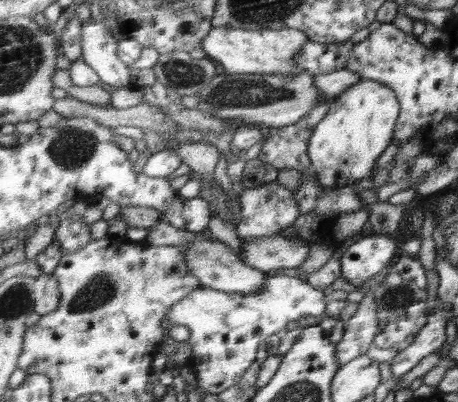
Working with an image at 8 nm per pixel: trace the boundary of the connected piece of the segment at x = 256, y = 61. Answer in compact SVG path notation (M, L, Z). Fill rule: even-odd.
M221 26L213 28L206 37L202 47L208 52L212 60L215 60L224 72L234 75L292 75L300 72L297 68L295 56L301 52L301 48L307 43L305 32L295 28L283 28L282 30L244 30L243 28L230 28Z

